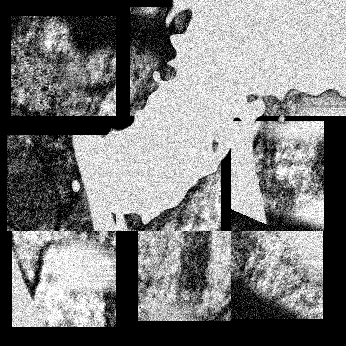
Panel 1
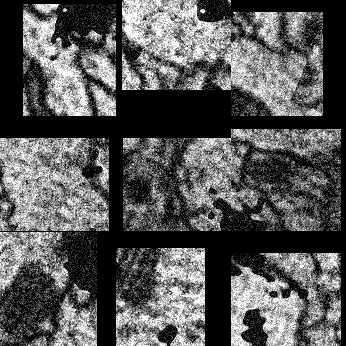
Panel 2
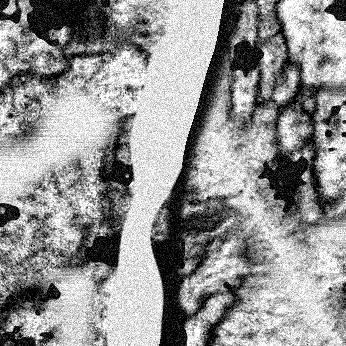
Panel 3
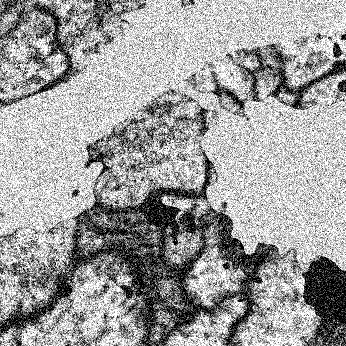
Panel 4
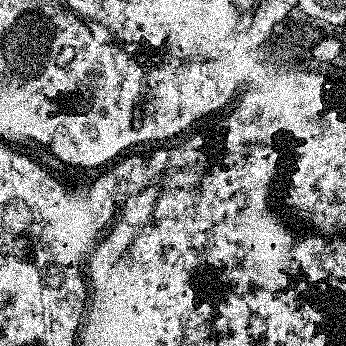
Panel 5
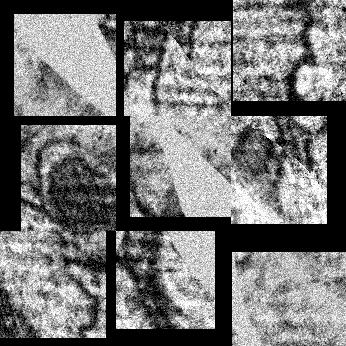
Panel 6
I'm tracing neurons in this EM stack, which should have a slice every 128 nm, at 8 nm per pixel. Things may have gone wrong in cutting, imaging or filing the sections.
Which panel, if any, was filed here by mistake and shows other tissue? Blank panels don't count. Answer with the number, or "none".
5

